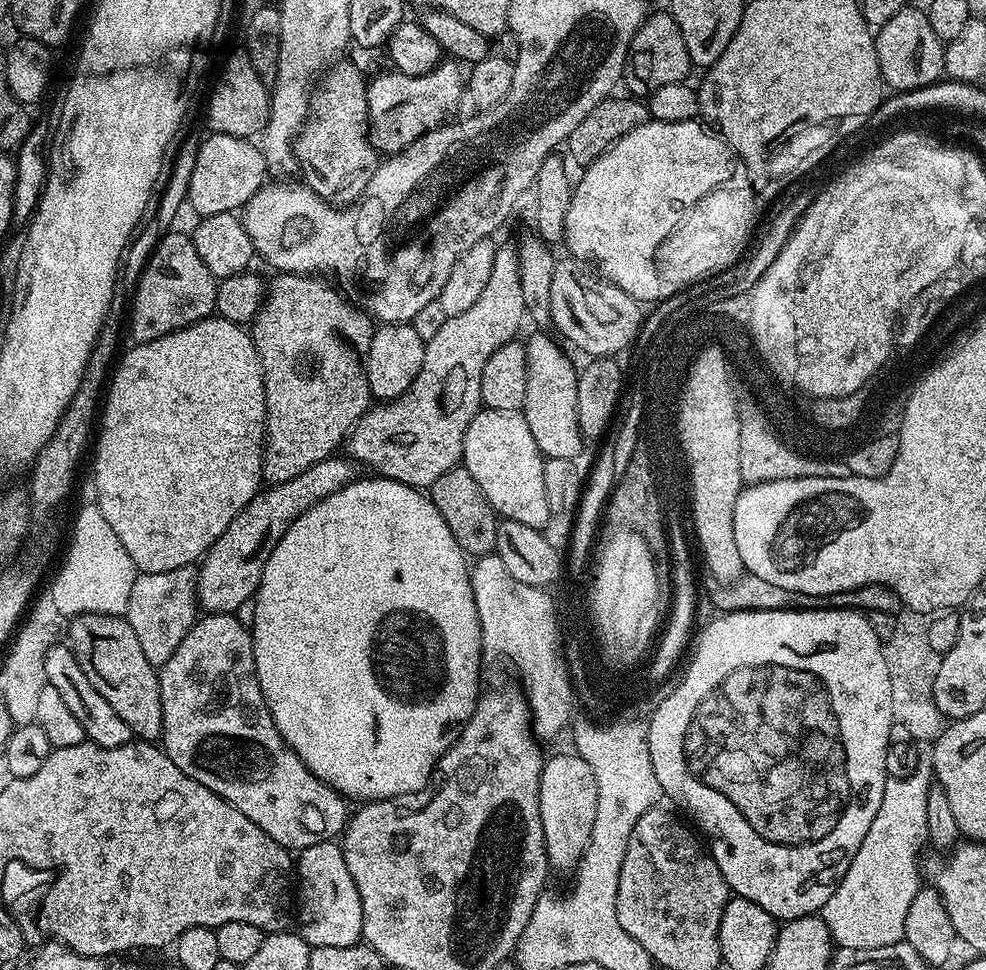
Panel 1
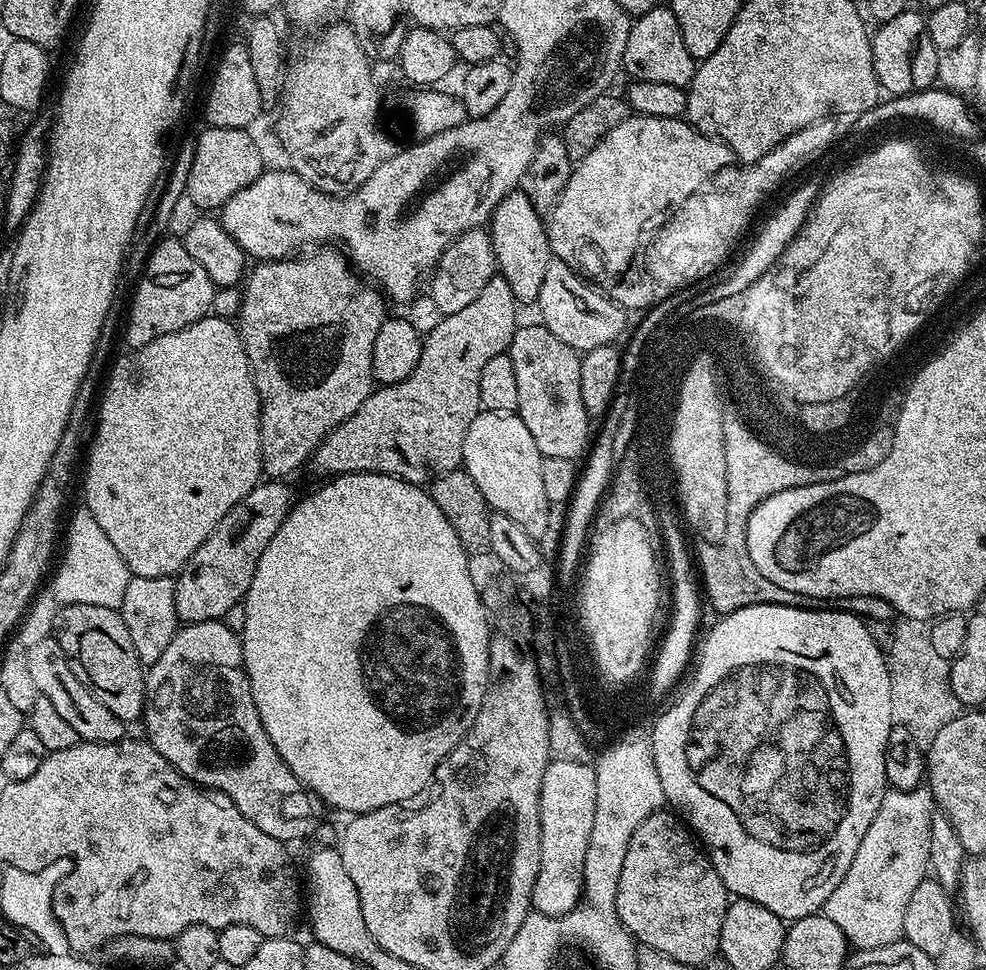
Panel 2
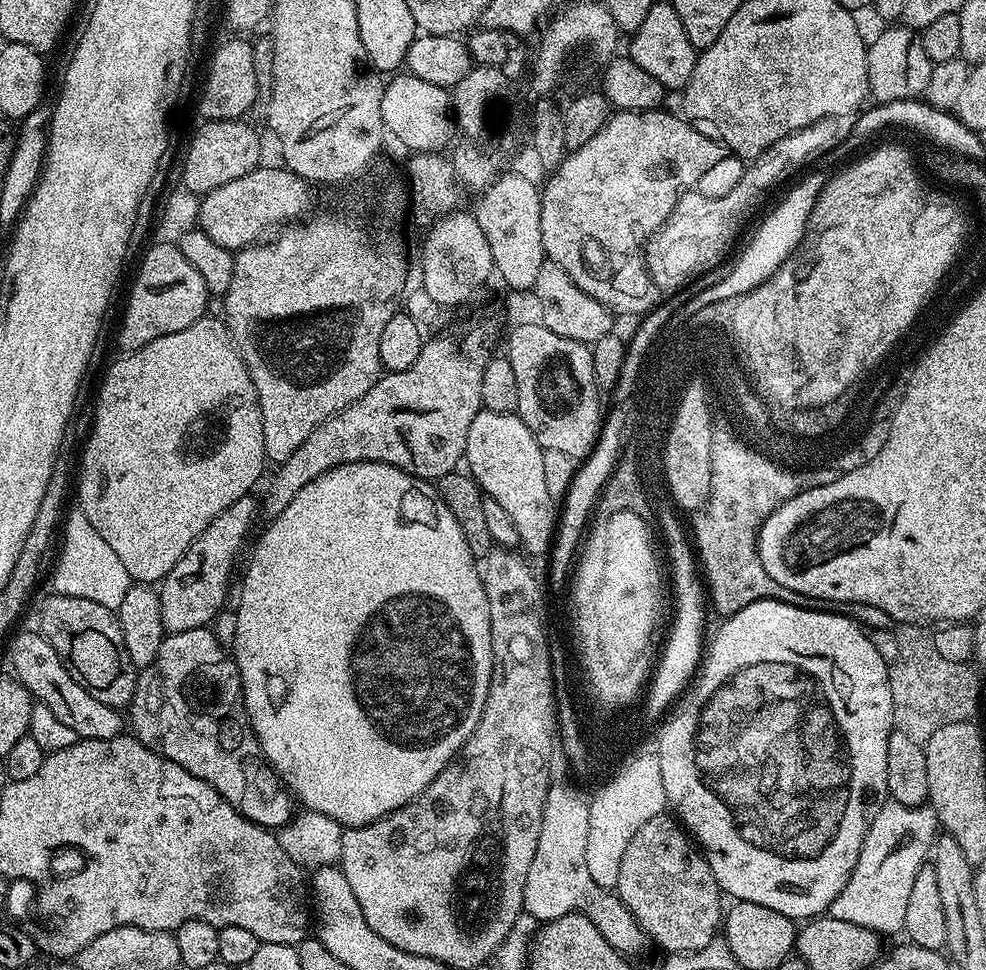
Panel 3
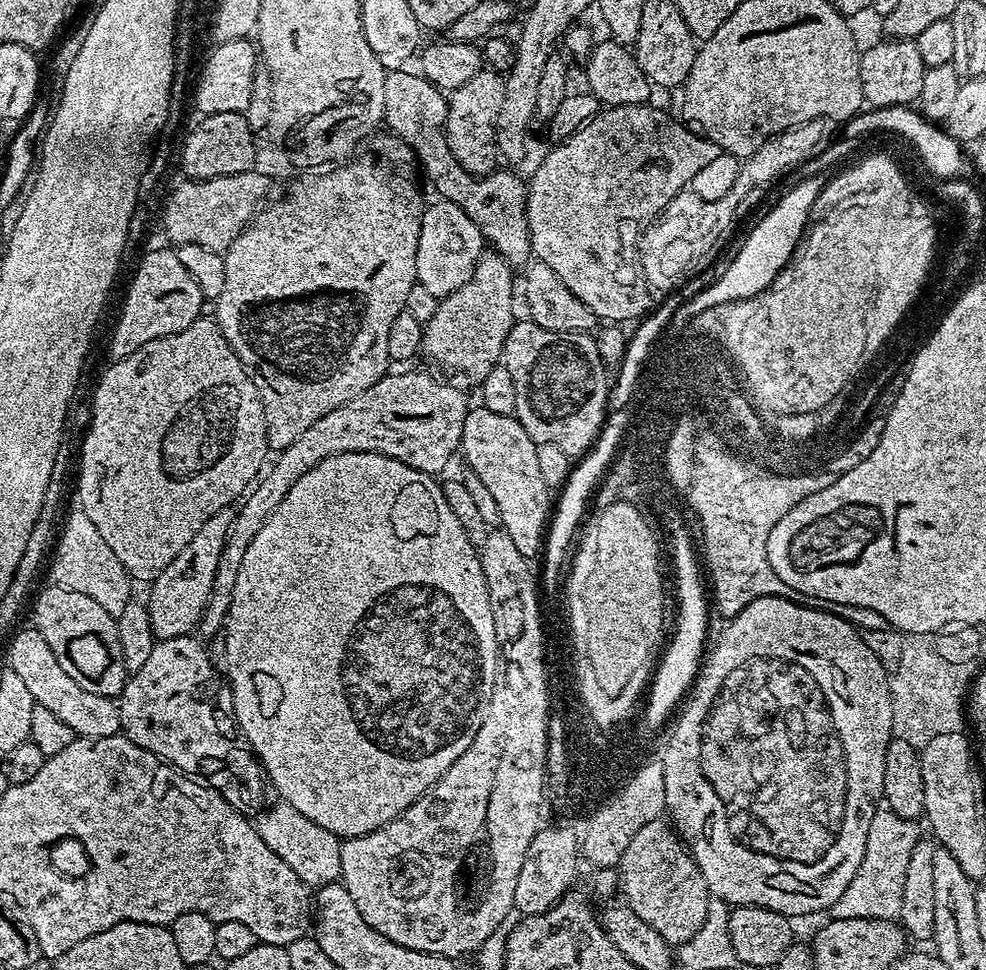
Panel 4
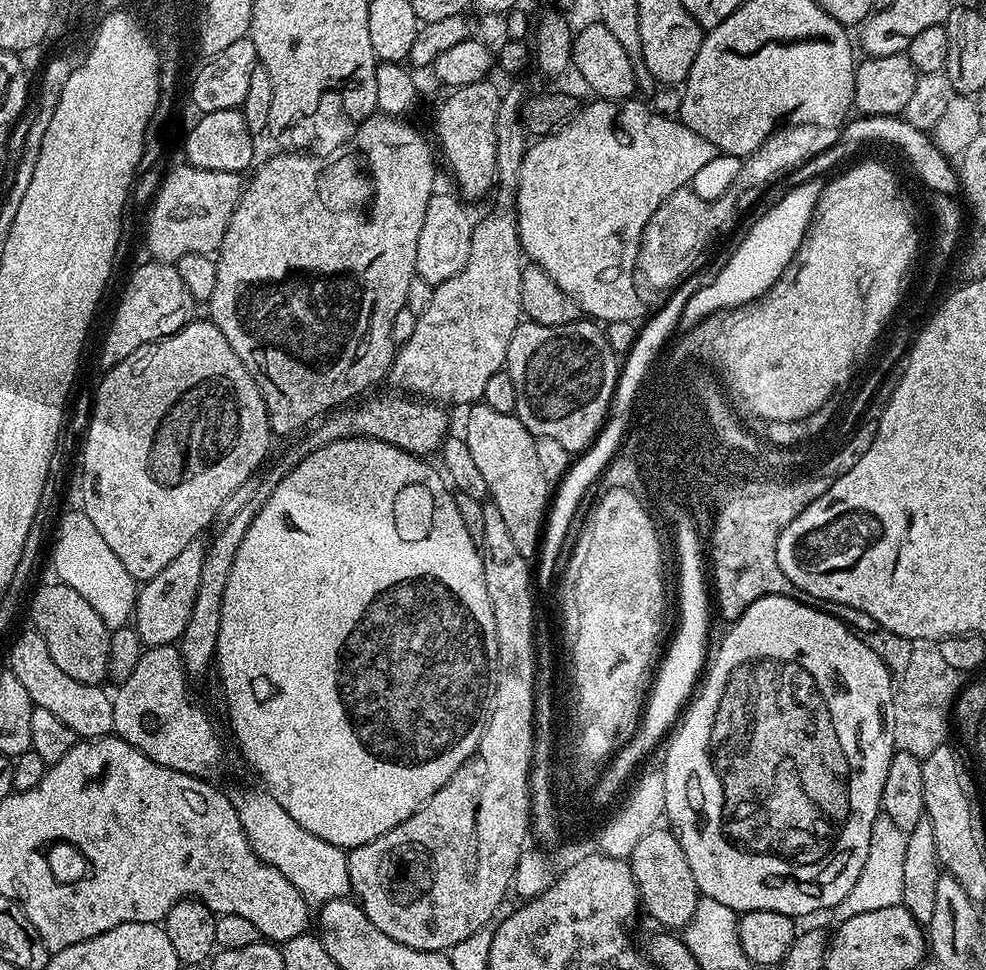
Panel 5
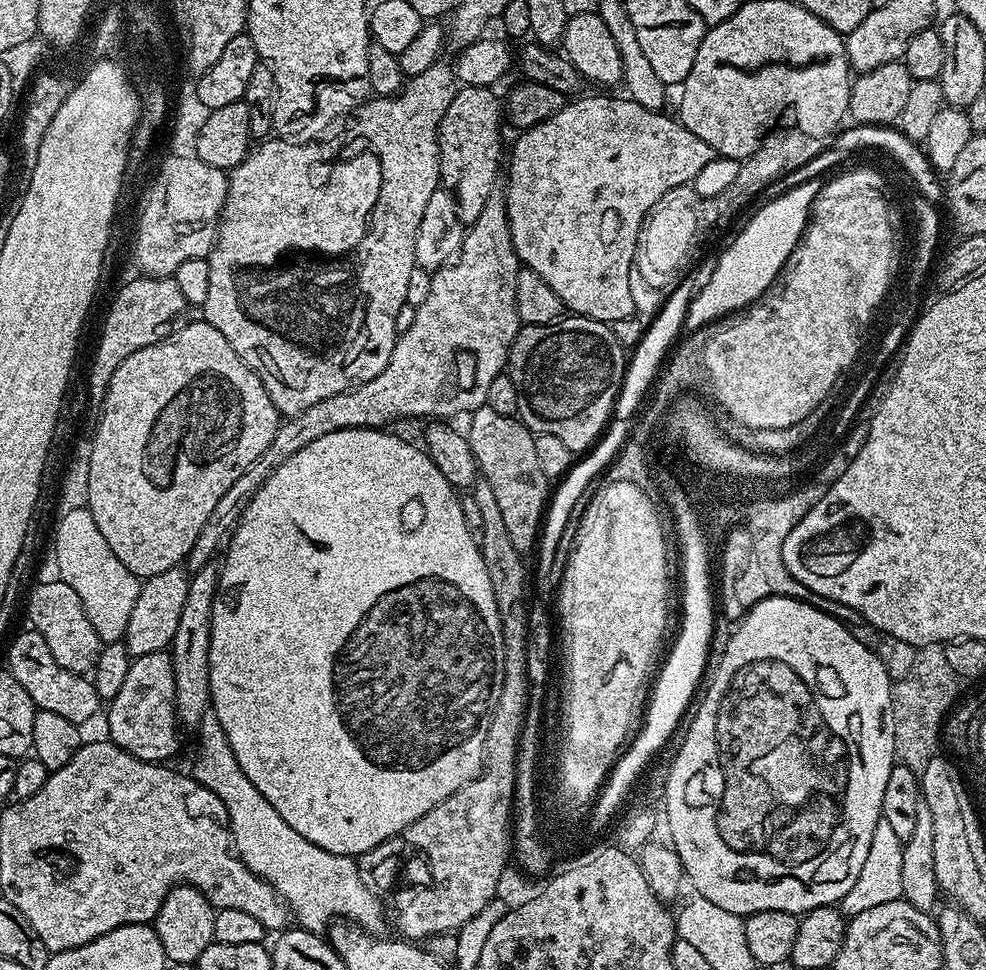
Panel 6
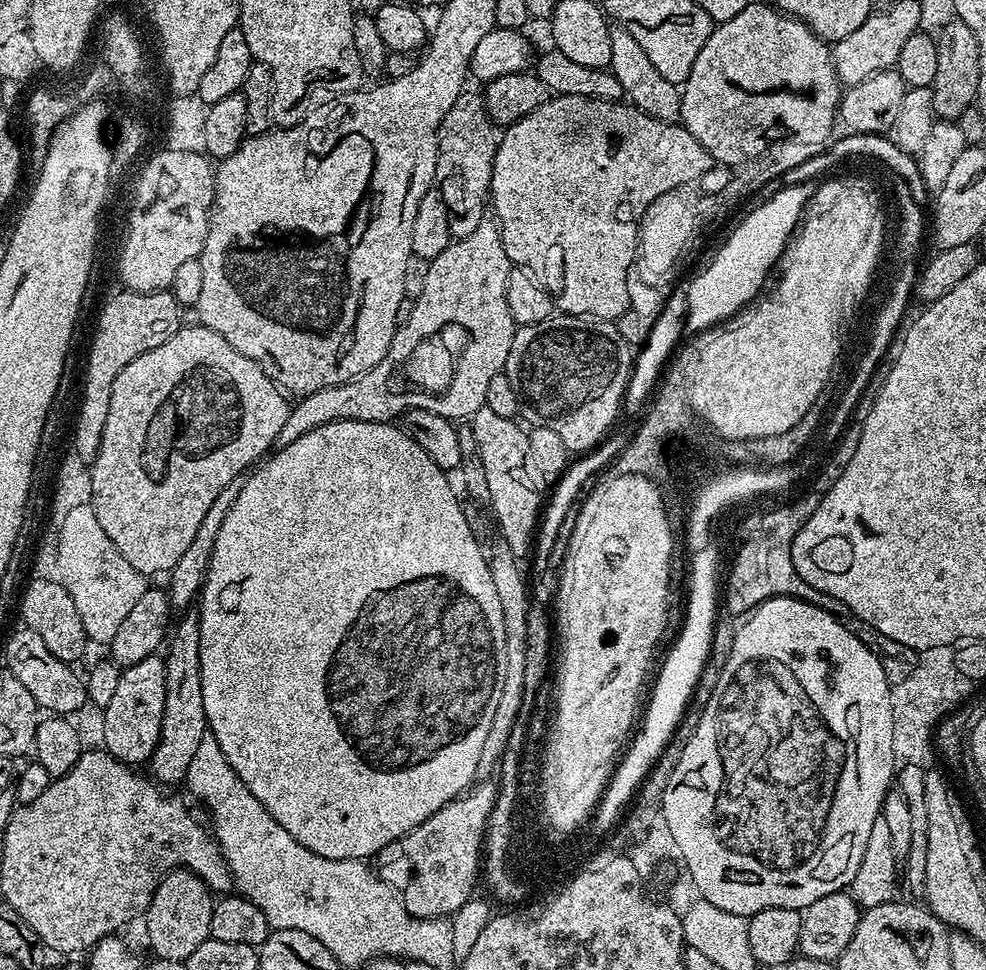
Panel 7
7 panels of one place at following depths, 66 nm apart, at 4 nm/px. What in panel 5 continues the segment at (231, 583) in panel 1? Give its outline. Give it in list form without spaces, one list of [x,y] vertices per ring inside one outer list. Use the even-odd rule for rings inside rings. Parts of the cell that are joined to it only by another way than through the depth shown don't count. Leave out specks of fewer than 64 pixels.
[[[203,539],[190,542],[166,570],[158,570],[154,578],[143,581],[136,594],[136,610],[134,627],[140,643],[145,648],[157,648],[167,644],[176,644],[182,630],[186,630],[186,622],[190,620],[190,610],[194,610],[194,602],[198,598],[198,582],[202,579],[204,569],[204,551],[206,544]]]

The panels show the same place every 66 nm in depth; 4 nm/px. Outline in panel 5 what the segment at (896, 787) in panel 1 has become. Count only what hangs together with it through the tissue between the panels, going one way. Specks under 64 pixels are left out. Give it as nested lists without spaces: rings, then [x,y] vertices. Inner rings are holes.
[[[883,814],[874,818],[874,826],[870,826],[870,850],[866,850],[866,866],[862,866],[862,874],[858,874],[858,882],[850,886],[850,894],[834,909],[837,921],[854,918],[854,914],[870,914],[870,910],[886,910],[886,906],[894,906],[902,901],[902,878],[906,874],[906,850],[908,849],[908,833],[898,828],[897,823]]]

